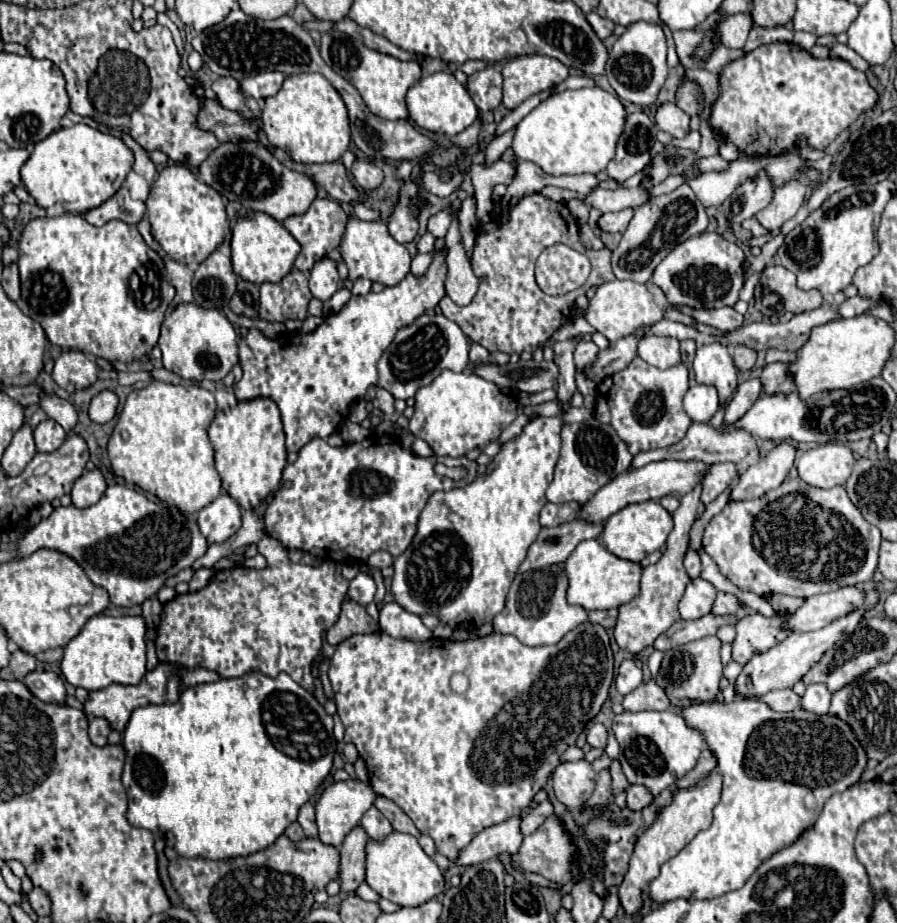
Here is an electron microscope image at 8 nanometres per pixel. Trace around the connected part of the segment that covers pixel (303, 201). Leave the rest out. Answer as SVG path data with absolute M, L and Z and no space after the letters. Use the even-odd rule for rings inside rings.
M236 141L220 143L198 167L200 181L216 189L228 201L240 201L246 209L262 211L276 221L284 221L288 215L304 213L312 199L316 199L316 183L310 177L284 167L262 143Z

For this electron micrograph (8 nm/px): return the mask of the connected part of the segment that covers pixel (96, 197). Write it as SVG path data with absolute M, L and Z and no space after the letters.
M76 123L68 129L62 127L36 143L30 159L22 165L20 175L36 205L46 209L60 203L70 213L86 213L110 199L122 187L132 165L134 153L120 137Z

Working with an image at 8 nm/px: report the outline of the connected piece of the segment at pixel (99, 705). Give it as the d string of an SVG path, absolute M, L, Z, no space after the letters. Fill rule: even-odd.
M160 661L152 671L146 673L146 677L142 679L140 685L110 685L106 689L92 691L84 703L84 711L86 711L86 715L108 719L112 729L124 731L124 727L130 719L130 713L136 707L144 707L150 703L176 703L180 699L180 693L182 693L182 679L178 675L178 667L172 663Z

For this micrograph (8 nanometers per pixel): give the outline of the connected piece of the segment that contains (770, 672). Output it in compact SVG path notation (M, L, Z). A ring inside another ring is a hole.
M866 591L866 601L864 607L848 613L842 619L836 619L834 623L830 623L828 627L822 627L818 631L808 631L808 633L790 633L782 643L778 643L776 647L772 647L766 653L754 655L742 669L742 673L738 675L736 683L734 683L734 691L738 697L762 697L768 691L774 689L786 689L792 687L794 683L798 683L818 661L820 657L840 639L840 635L848 635L848 631L856 629L856 623L862 619L864 611L872 609L878 601L878 593L876 591Z

